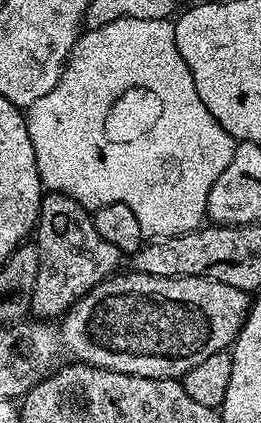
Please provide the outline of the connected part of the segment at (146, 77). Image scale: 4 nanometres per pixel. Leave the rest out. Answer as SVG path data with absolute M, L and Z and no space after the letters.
M118 18L118 22L109 22L107 26L81 31L80 37L76 39L76 45L72 47L72 53L68 55L64 73L60 75L50 94L42 94L42 98L38 98L38 102L34 102L31 108L27 109L26 119L30 142L34 146L34 158L38 162L40 182L48 192L66 194L74 198L74 202L89 210L110 206L111 203L125 203L138 218L138 226L142 226L145 237L158 240L194 232L205 223L210 186L214 186L214 182L218 182L218 174L222 174L222 170L230 166L230 158L237 145L232 135L222 130L214 114L206 110L202 98L198 98L198 86L194 86L190 66L186 66L182 54L178 54L176 26L171 19Z

